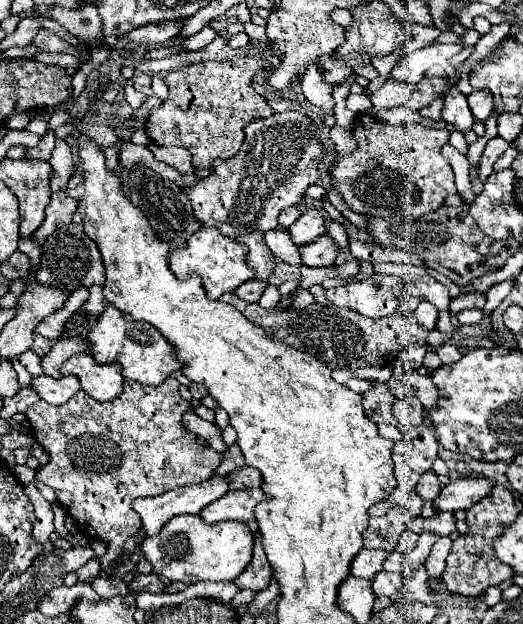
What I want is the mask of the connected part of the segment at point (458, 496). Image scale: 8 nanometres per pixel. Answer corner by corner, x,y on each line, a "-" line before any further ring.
480,476
460,478
460,480
450,482
448,486
444,486
440,496
436,496
436,500
432,500
430,504
436,514
442,514
442,512
454,514
458,510
468,510
480,498
488,496
492,486
494,484
488,478
480,478

